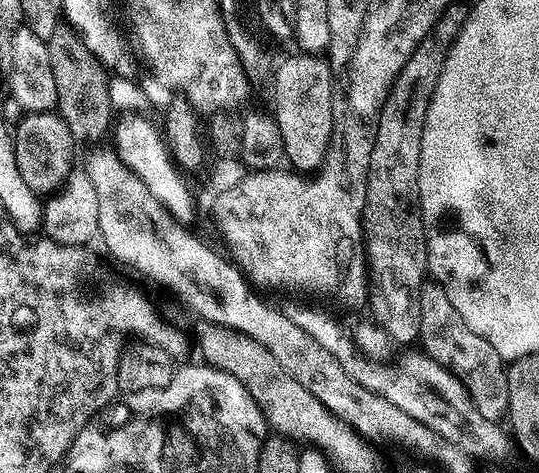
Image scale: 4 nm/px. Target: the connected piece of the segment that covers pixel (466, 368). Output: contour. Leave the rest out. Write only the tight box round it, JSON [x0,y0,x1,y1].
[419,285,509,425]

